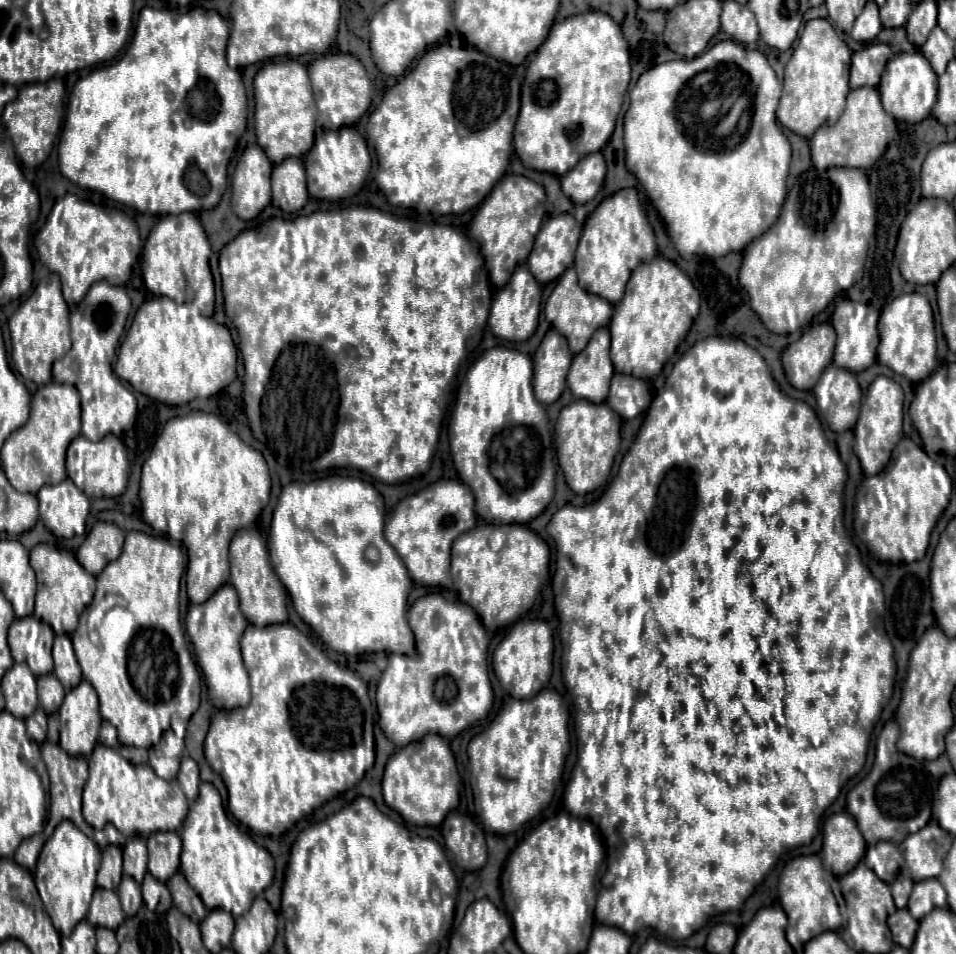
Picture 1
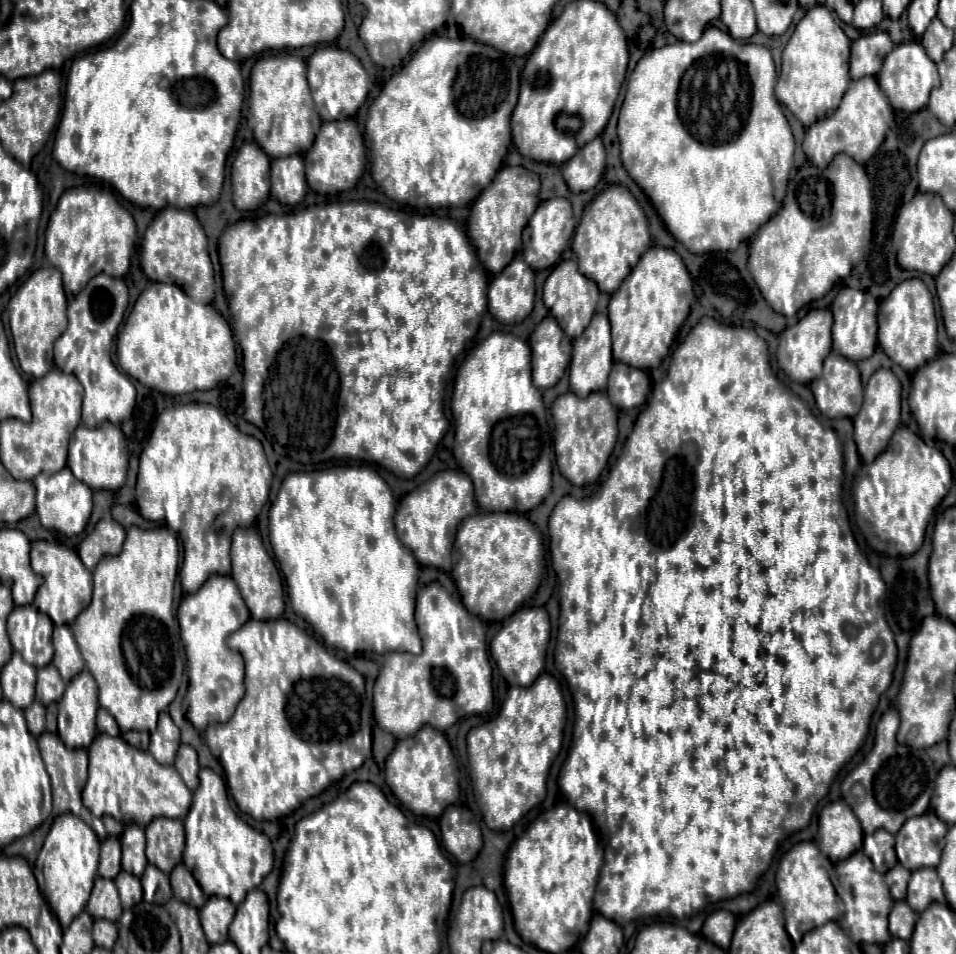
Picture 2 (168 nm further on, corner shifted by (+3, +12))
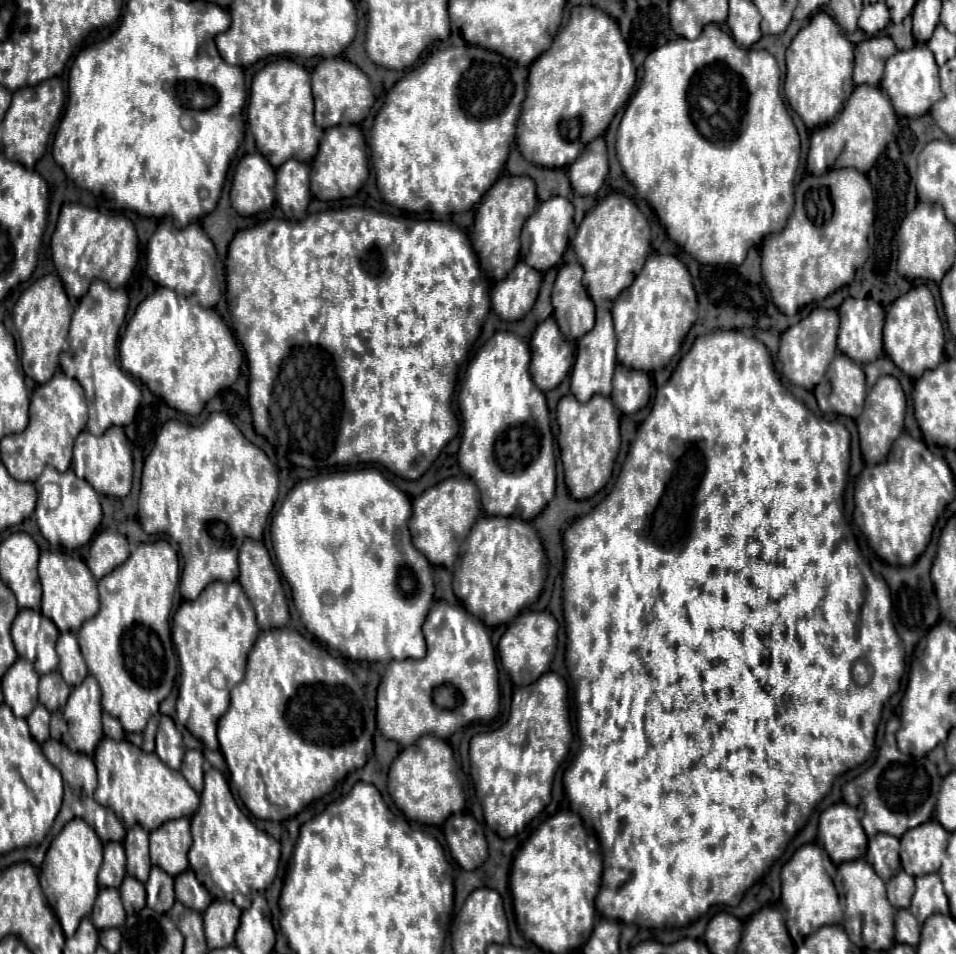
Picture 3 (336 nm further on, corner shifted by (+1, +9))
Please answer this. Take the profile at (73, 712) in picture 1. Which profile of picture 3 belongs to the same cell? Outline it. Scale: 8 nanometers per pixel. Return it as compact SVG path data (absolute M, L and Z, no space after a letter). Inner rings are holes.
M88 675L86 681L72 689L70 701L64 707L64 719L68 723L68 735L62 737L64 745L74 753L92 755L102 735L102 705L100 685Z

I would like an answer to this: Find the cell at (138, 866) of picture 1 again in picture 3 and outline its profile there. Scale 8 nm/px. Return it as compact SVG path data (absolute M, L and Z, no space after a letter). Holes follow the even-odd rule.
M140 825L128 829L128 835L124 839L126 849L126 873L130 877L136 877L138 881L146 881L150 875L150 855L148 855L148 831Z

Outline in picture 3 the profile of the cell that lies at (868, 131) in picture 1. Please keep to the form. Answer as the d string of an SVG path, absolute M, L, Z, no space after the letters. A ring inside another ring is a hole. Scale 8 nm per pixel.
M858 85L846 107L842 109L840 117L826 125L820 127L812 133L810 139L810 153L808 153L808 169L810 173L814 173L814 143L822 143L826 145L826 163L828 169L830 167L854 167L862 173L866 173L874 161L880 157L880 153L886 149L890 137L892 137L892 129L896 127L896 113L890 105L890 99L886 97L886 93L882 93L880 87L872 87L872 85Z

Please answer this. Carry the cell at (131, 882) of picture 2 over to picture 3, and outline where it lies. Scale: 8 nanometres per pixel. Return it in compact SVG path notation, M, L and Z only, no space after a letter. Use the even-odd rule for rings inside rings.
M126 877L118 891L120 891L122 903L124 903L124 909L126 909L128 915L138 913L146 905L146 889L138 879Z

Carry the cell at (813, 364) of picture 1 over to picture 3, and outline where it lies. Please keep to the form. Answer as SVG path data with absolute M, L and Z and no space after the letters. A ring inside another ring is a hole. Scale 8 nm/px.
M818 307L800 323L788 327L782 335L780 349L778 349L778 361L782 363L782 375L790 383L812 391L822 381L830 361L836 355L836 337L838 337L838 313L836 313L836 309Z

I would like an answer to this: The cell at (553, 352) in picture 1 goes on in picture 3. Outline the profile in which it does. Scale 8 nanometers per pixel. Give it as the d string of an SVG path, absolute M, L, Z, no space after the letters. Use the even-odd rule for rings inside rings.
M548 317L542 321L530 339L530 373L538 389L552 391L568 375L574 365L574 345L562 337L556 321Z

